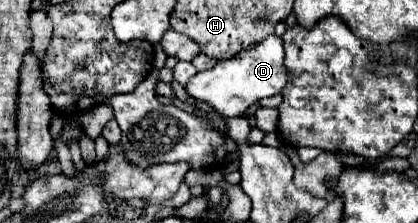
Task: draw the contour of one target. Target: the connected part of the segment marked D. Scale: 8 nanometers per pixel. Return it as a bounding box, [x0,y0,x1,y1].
[186,34,290,116]

